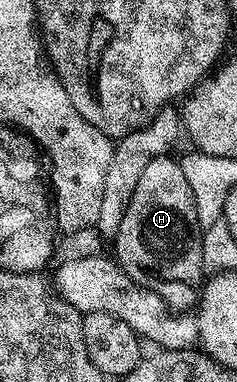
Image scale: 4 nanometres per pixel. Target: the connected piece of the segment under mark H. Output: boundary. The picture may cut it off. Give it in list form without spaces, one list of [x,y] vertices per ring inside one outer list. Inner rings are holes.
[[[170,155],[158,156],[156,160],[149,162],[149,166],[145,166],[145,171],[137,182],[137,190],[133,190],[133,198],[129,198],[125,218],[121,218],[121,226],[113,238],[113,256],[123,273],[133,278],[135,284],[159,296],[171,312],[187,314],[198,305],[205,283],[203,228],[199,225],[193,191],[189,188],[180,161],[171,159]]]

